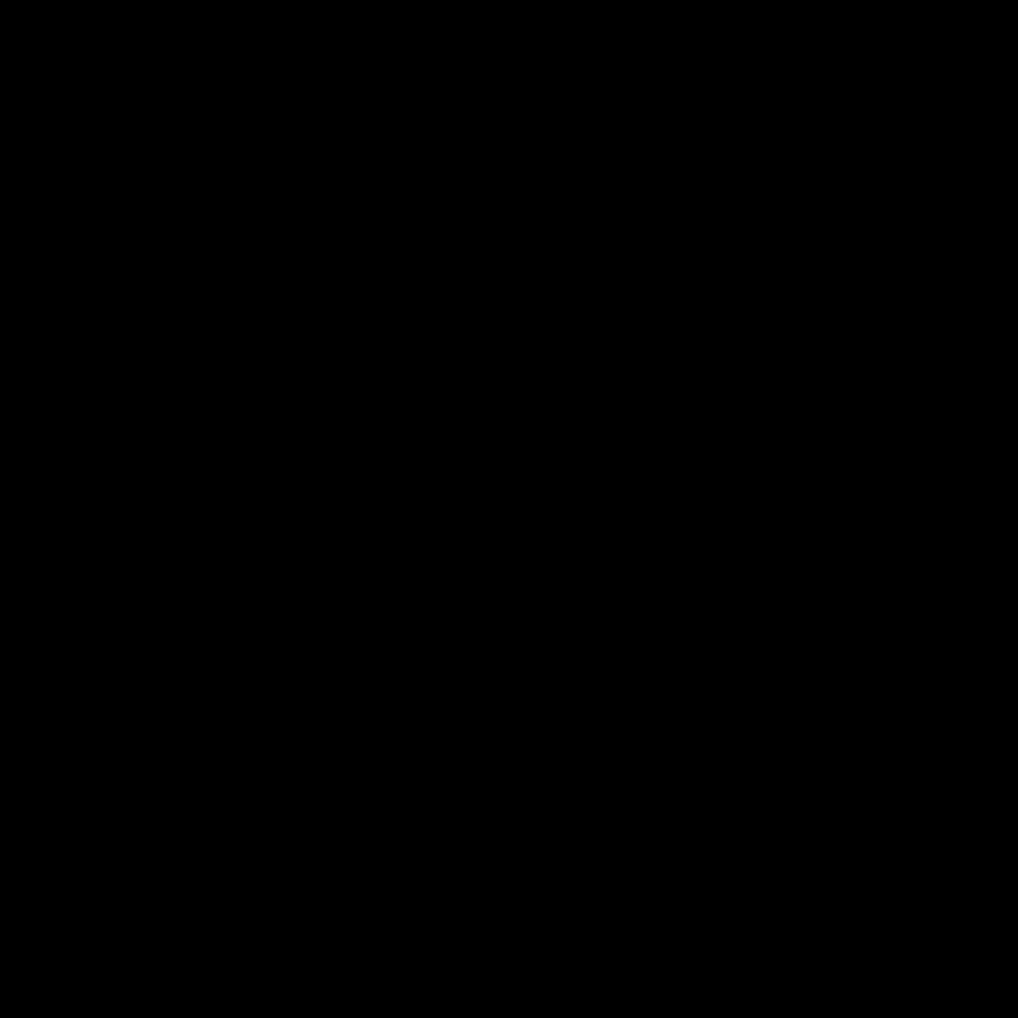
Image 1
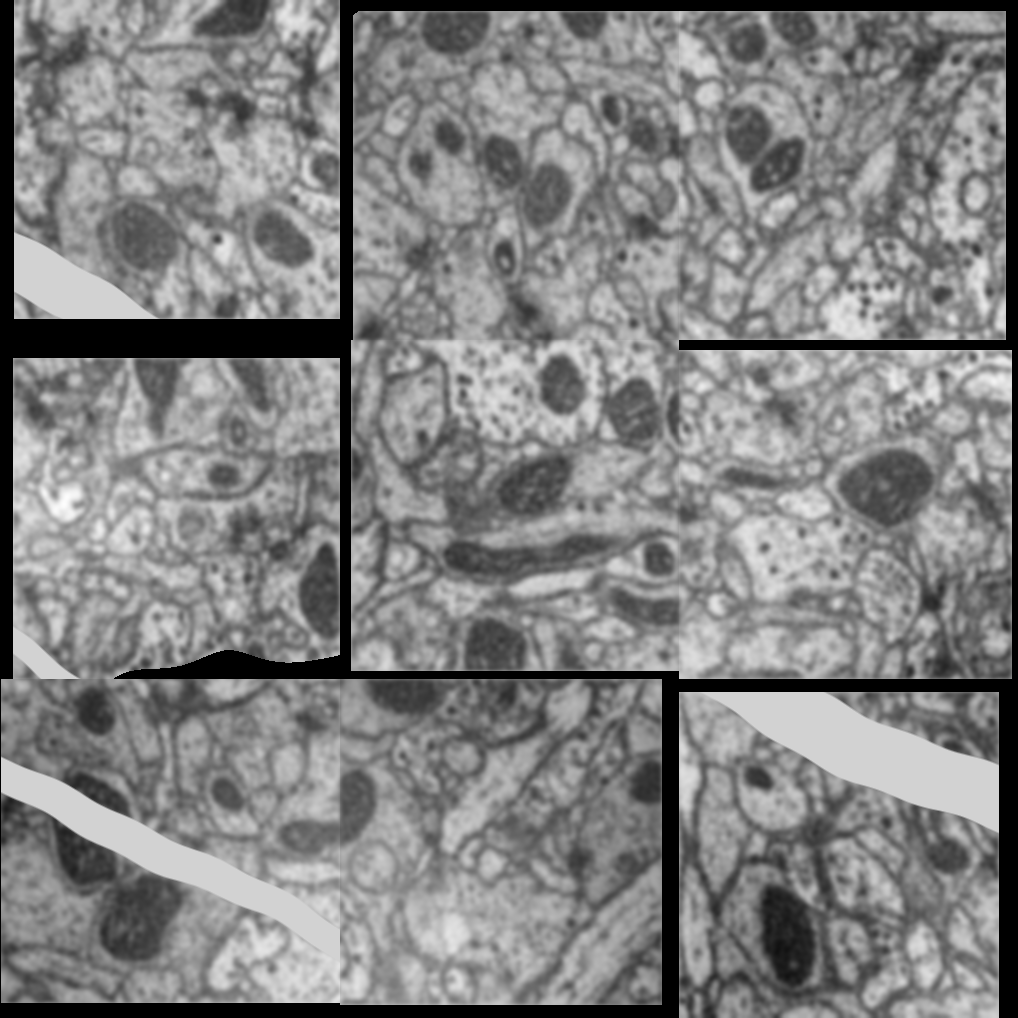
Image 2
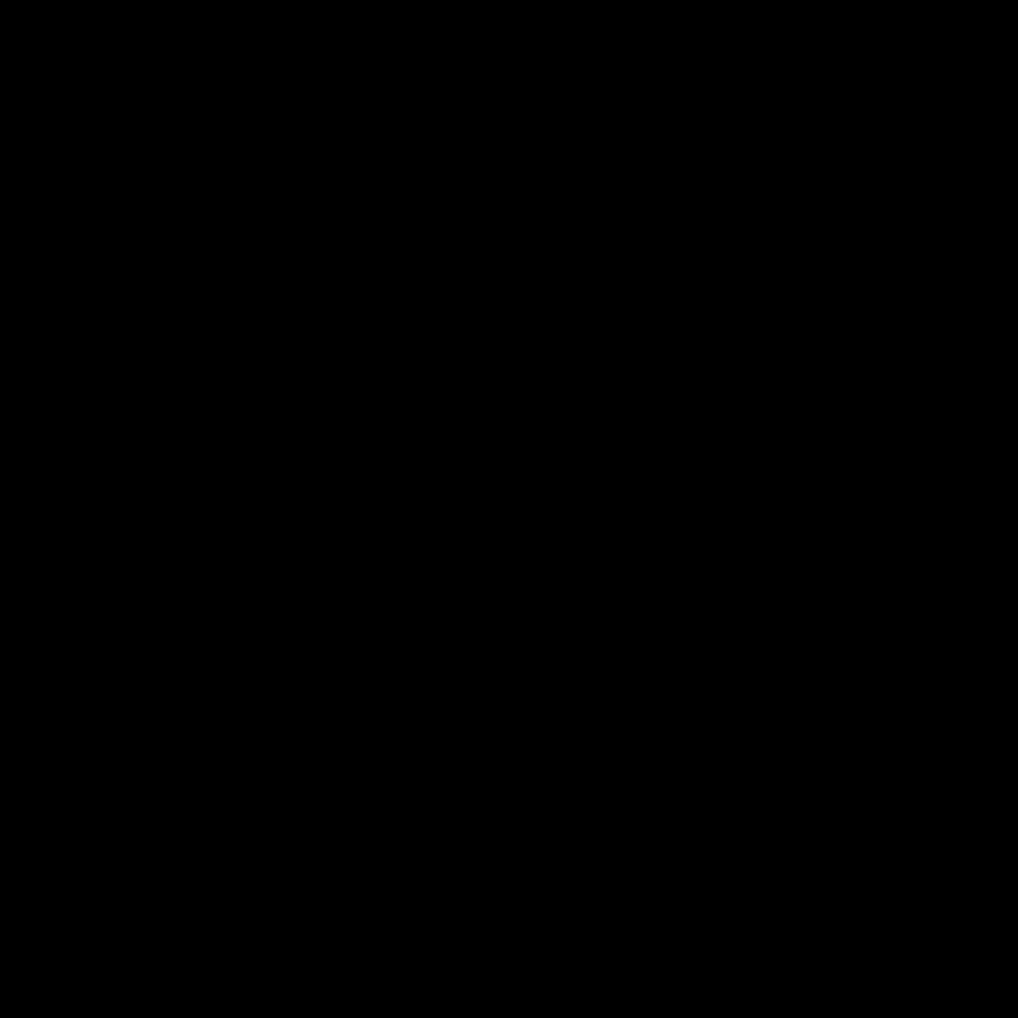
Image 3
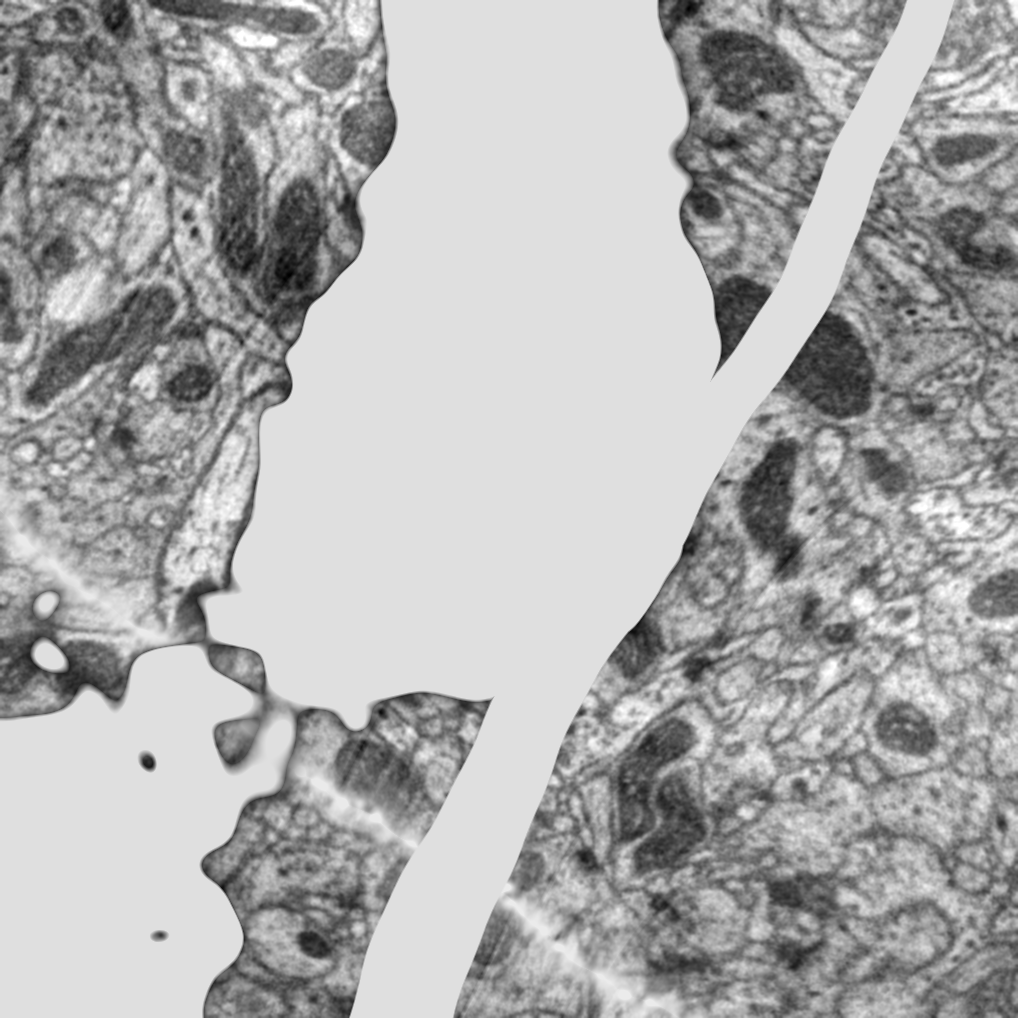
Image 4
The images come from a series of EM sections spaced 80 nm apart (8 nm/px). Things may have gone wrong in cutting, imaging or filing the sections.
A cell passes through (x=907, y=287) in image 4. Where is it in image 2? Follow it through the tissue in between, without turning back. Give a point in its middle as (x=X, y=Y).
(x=680, y=50)

